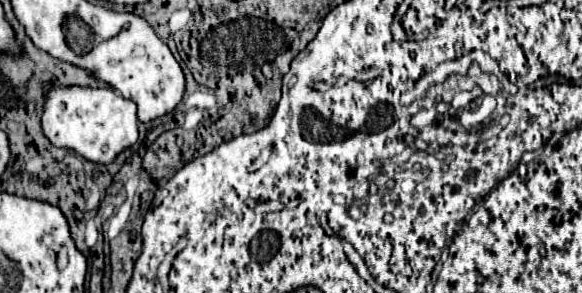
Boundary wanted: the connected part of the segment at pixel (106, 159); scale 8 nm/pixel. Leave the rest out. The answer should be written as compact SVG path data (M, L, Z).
M66 87L52 89L46 95L42 131L52 145L72 149L92 163L112 163L118 153L138 141L136 103L124 99L114 89L92 87Z

